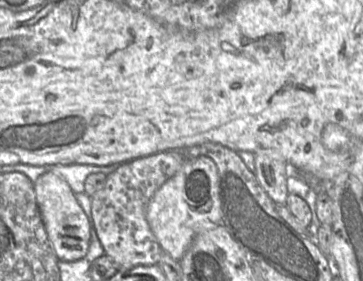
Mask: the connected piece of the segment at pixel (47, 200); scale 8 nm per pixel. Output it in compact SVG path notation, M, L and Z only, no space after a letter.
M50 171L40 175L33 184L48 238L59 260L73 262L84 258L90 245L92 225L69 184Z

